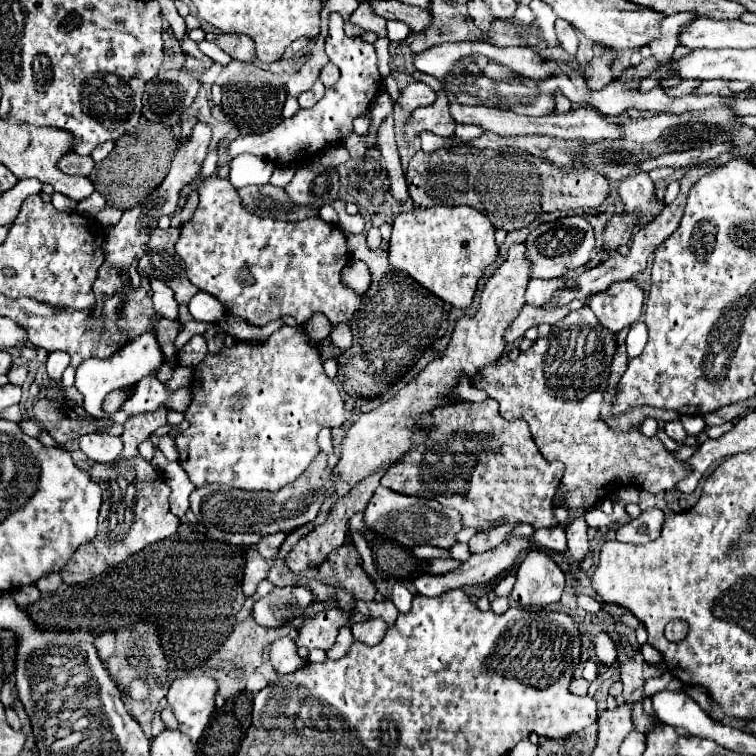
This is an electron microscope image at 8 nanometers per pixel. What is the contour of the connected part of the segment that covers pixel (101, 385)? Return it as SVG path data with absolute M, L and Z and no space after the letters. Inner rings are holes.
M154 329L140 335L140 339L128 343L124 349L120 349L120 353L116 353L110 359L88 359L88 361L84 361L76 369L76 387L86 397L86 411L90 415L94 415L95 418L109 419L102 407L100 407L104 397L114 389L134 387L146 375L156 375L158 369L162 367L162 363L164 363L164 353L160 351L160 345L156 343Z

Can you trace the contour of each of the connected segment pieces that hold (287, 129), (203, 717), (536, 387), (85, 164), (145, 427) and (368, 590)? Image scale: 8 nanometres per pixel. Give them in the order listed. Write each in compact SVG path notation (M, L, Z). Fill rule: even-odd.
M336 13L330 15L326 53L328 53L330 61L342 71L338 83L332 89L326 89L324 97L312 109L300 109L294 117L284 119L272 131L266 131L262 135L240 135L228 147L230 159L234 159L240 153L252 153L266 161L298 163L298 161L310 159L324 147L336 143L338 139L344 139L346 135L350 135L354 131L352 121L358 115L368 111L376 93L382 89L382 75L378 69L374 41L366 41L362 37L346 37L342 25L344 25L344 19L340 15L336 15Z
M208 675L178 677L170 683L166 699L180 723L178 729L192 741L198 741L210 723L210 717L216 709L216 693L218 683Z
M582 307L578 311L570 311L564 319L552 325L548 337L538 337L534 345L518 355L516 361L502 357L494 367L484 369L476 387L484 389L492 399L500 405L500 415L504 419L524 419L532 431L532 439L538 445L540 453L548 461L564 461L566 471L562 479L562 489L566 491L566 509L574 513L576 509L590 509L596 501L616 493L626 485L638 485L650 493L660 493L674 489L674 485L686 477L684 463L676 461L670 451L662 445L658 437L644 437L640 429L632 429L628 433L616 433L600 419L602 391L598 387L606 387L610 363L616 351L616 335L612 335L606 327L600 327L600 321L592 313L590 307Z
M68 153L64 157L60 157L60 171L64 171L66 175L84 175L88 177L92 167L94 167L94 161L90 155L82 157L82 155L76 155L76 153Z
M154 411L154 413L140 413L140 415L132 415L126 423L124 423L124 449L118 457L118 461L128 461L138 457L138 445L142 441L146 441L158 427L166 425L166 411Z
M342 545L328 555L328 559L320 565L320 581L336 583L352 593L352 597L370 601L376 595L376 585L362 571L362 557L354 545Z

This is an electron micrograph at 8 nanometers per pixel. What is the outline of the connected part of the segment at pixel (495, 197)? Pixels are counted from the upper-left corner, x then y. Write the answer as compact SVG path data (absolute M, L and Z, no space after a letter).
M458 145L434 153L418 151L408 165L406 181L416 209L468 205L484 213L496 229L504 231L524 229L542 213L566 209L596 211L610 195L608 179L596 171L562 171L546 159L508 147L494 151Z

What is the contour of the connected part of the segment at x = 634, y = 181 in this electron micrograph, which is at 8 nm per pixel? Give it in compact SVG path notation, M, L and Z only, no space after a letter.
M638 173L638 175L622 179L618 187L618 195L626 211L640 215L638 217L640 227L650 223L664 209L664 203L656 199L656 187L652 179L648 177L648 173Z

